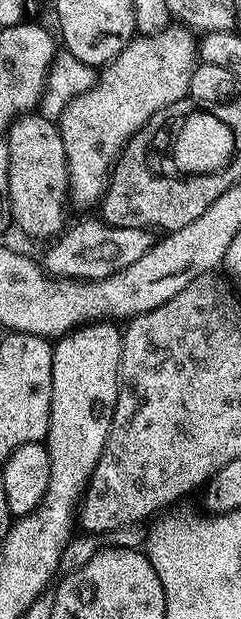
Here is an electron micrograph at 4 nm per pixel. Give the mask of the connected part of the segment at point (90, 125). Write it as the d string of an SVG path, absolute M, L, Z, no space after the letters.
M168 26L160 32L139 34L128 40L121 52L98 73L95 85L71 99L57 121L61 142L65 142L70 207L91 208L102 201L111 181L111 170L123 147L147 125L157 110L173 106L173 102L178 100L188 99L189 82L193 78L196 63L197 40L186 27Z

